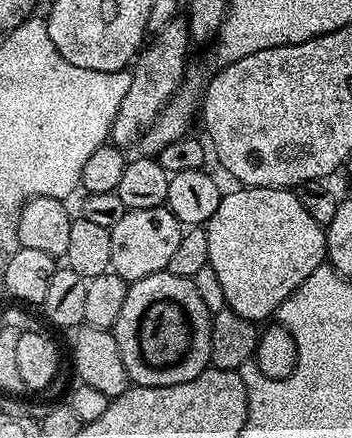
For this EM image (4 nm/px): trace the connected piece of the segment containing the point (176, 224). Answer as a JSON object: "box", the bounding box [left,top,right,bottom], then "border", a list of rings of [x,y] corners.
{"box":[109,206,184,282],"border":[[[163,206],[152,210],[127,210],[124,218],[109,229],[112,238],[110,267],[120,274],[120,278],[133,282],[169,269],[172,254],[176,246],[180,246],[184,226],[170,213],[169,208]]]}

